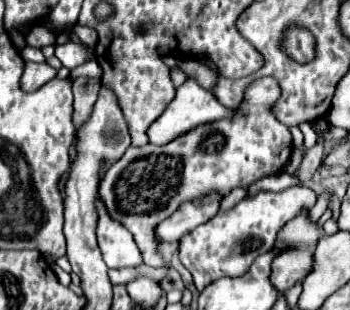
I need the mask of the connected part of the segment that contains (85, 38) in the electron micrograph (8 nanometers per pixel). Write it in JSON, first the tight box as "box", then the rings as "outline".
{"box":[73,25,97,47],"outline":[[[75,25],[75,27],[73,27],[73,33],[75,33],[85,45],[89,45],[89,47],[93,47],[93,45],[97,43],[97,33],[95,33],[93,27]]]}

